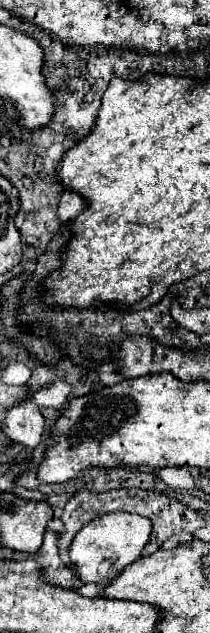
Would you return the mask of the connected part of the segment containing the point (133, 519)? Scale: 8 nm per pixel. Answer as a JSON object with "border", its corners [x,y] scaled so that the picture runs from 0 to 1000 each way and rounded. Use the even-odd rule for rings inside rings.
{"border":[[[524,809],[448,818],[410,831],[390,831],[333,863],[333,885],[371,897],[371,913],[390,919],[457,919],[476,929],[505,926],[543,910],[571,907],[590,894],[657,885],[676,866],[705,859],[724,844],[724,825],[686,815],[619,809]]]}

